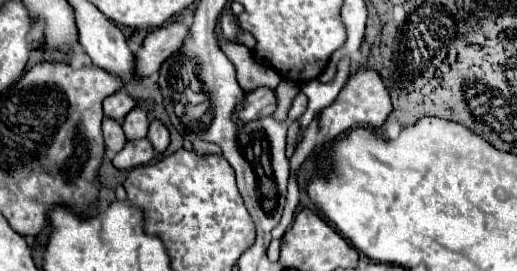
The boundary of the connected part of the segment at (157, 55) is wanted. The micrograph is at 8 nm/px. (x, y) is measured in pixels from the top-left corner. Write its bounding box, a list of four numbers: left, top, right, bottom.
[136,22,190,76]

